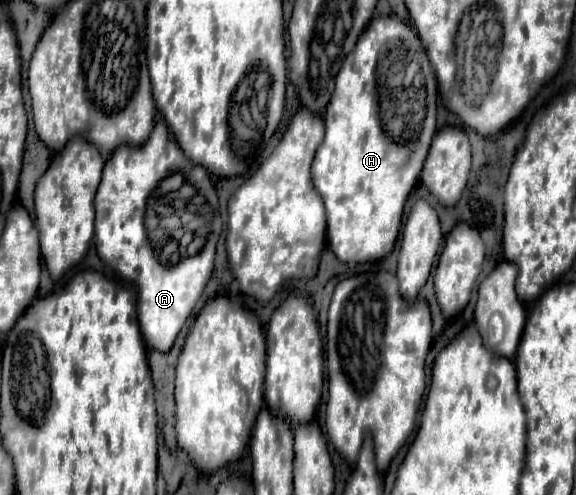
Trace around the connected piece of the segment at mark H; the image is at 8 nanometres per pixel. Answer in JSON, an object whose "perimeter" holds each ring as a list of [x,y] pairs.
{"perimeter":[[[378,16],[366,26],[336,76],[334,96],[324,114],[326,136],[312,162],[312,182],[326,206],[328,244],[342,262],[378,260],[392,250],[406,198],[416,186],[428,154],[426,146],[398,144],[382,130],[374,72],[380,48],[390,40],[404,40],[410,42],[410,48],[418,48],[414,28],[396,16]]]}

